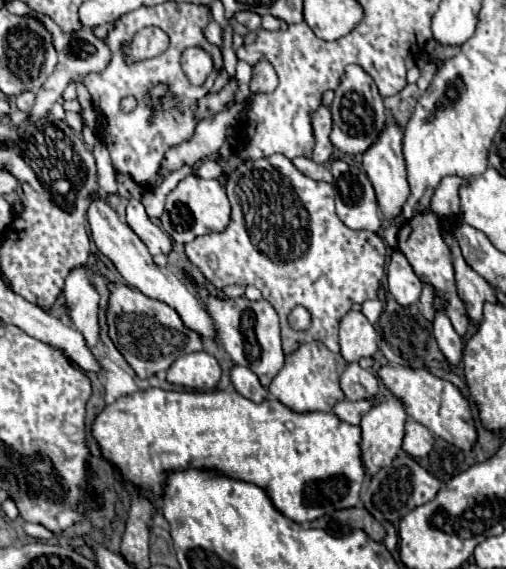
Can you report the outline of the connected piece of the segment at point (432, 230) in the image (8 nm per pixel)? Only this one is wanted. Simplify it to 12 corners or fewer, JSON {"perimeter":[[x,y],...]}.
{"perimeter":[[431,211],[399,229],[397,249],[447,301],[455,331],[471,321],[457,297],[441,219]]}

